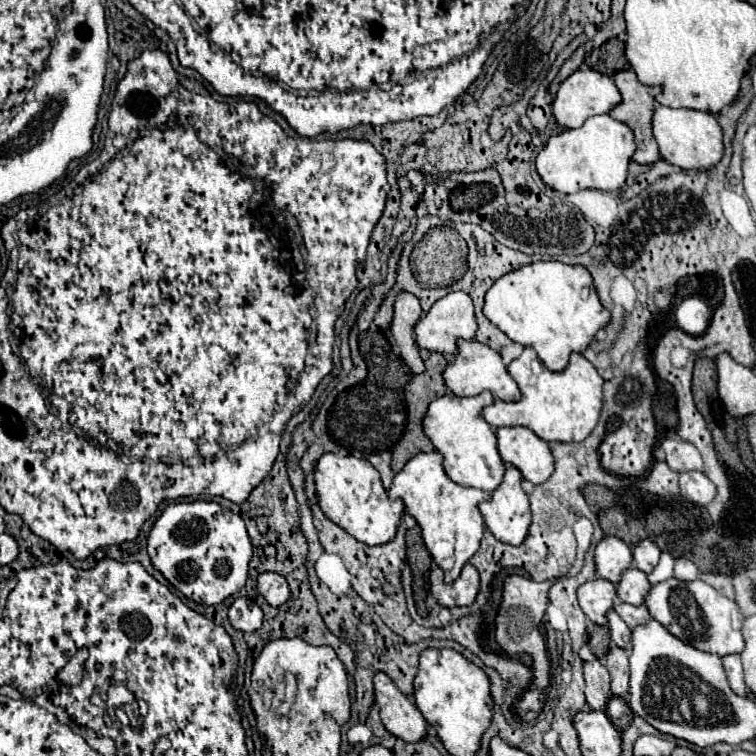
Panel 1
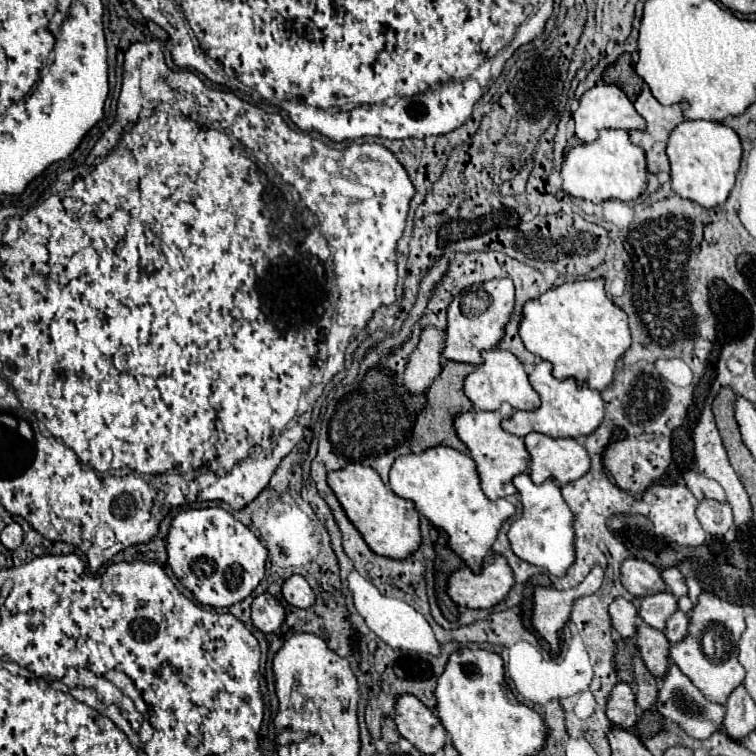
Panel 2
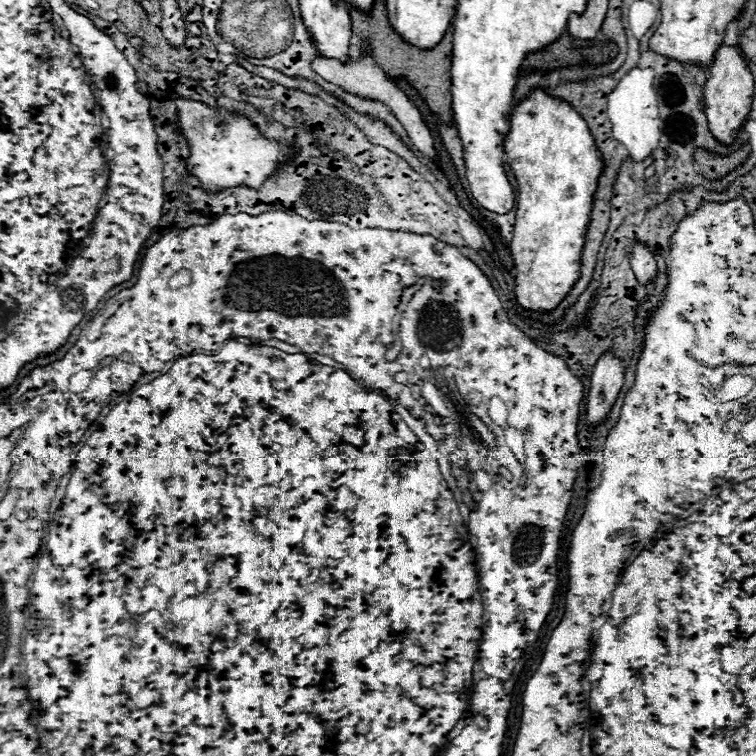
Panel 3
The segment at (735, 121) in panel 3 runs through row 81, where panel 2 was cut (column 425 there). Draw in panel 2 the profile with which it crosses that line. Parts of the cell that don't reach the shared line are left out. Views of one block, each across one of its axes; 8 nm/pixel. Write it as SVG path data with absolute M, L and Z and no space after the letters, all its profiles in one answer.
M396 696L394 722L400 736L410 740L424 754L436 754L446 742L446 730L438 716L416 696Z

